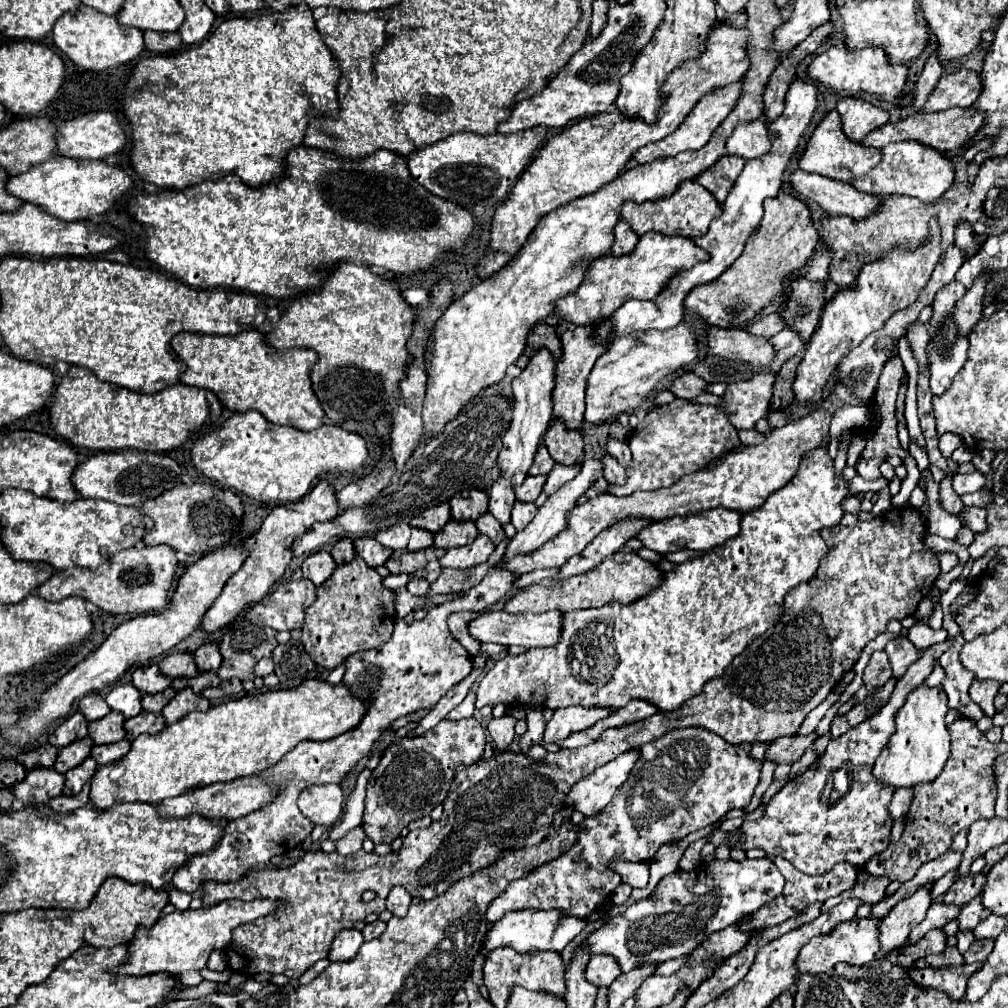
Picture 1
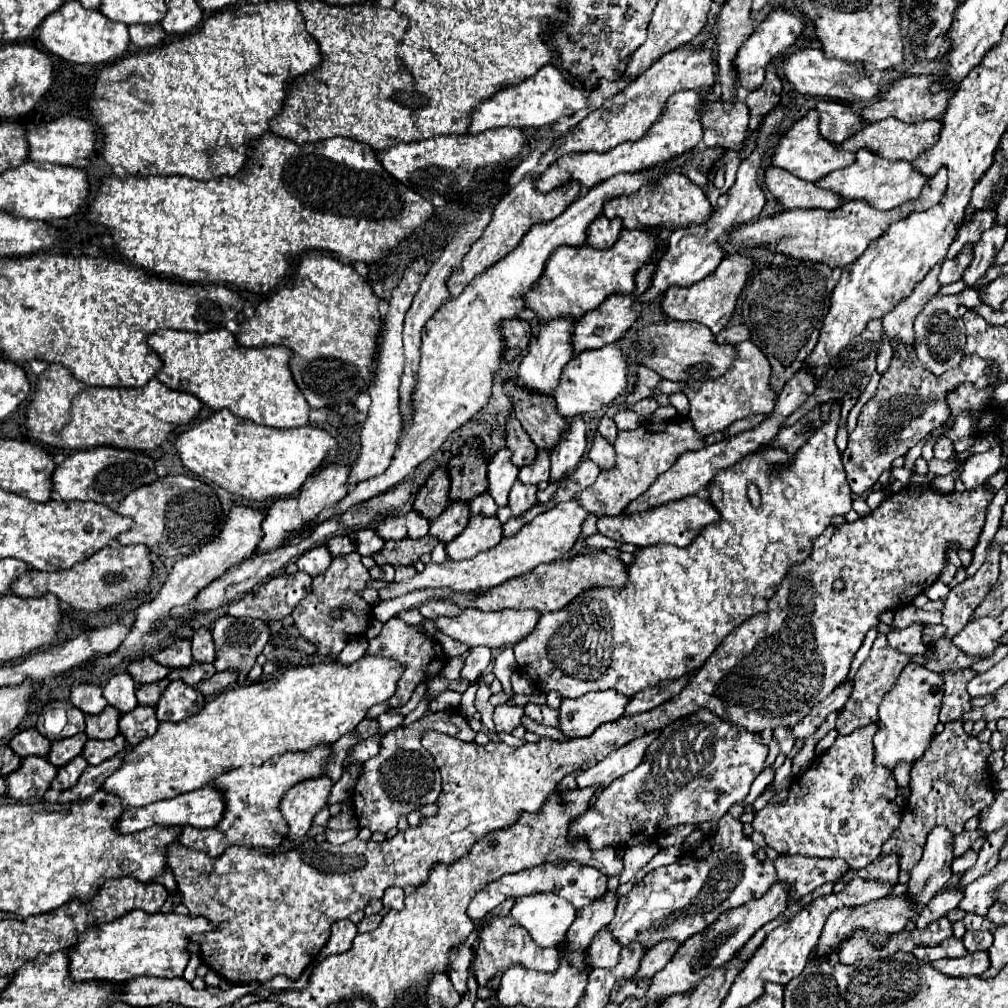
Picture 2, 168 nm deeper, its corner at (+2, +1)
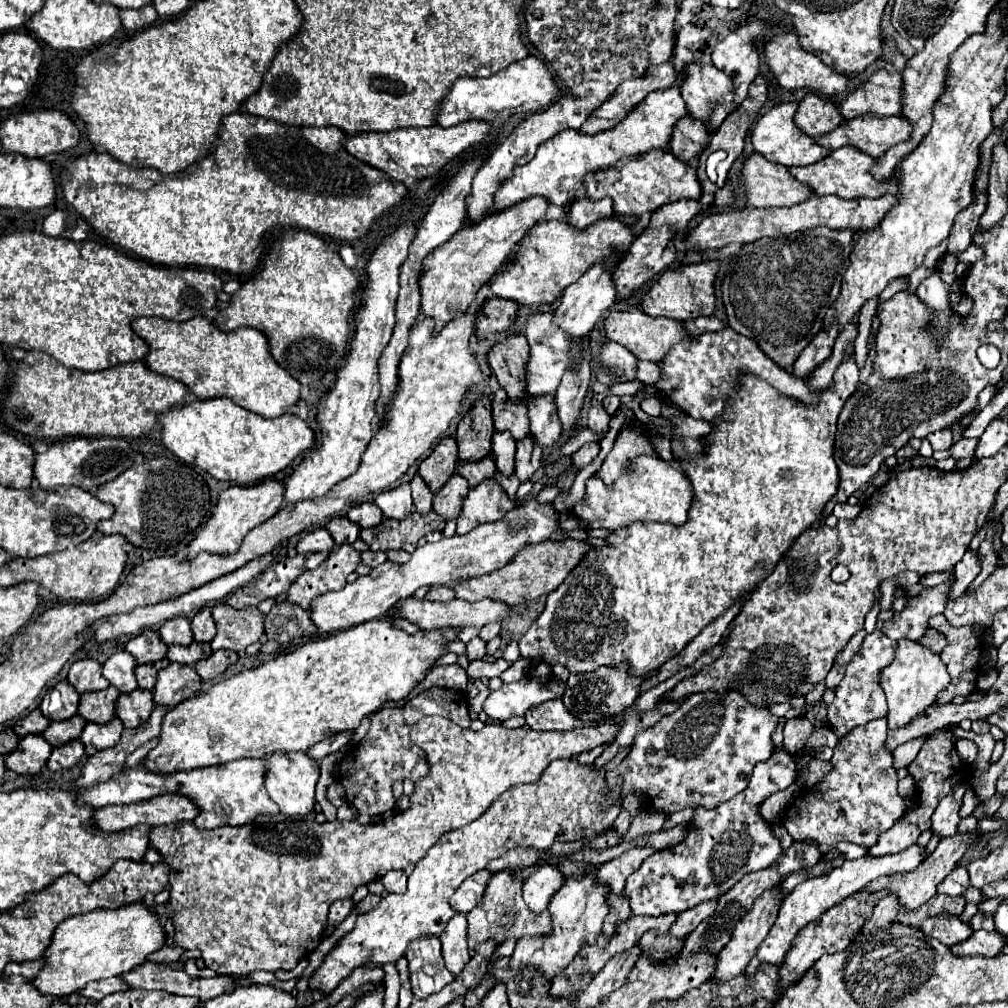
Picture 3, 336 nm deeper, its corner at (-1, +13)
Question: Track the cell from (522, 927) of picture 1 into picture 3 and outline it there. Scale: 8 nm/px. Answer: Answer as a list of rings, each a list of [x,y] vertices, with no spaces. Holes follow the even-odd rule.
[[[543,865],[523,881],[523,899],[535,915],[541,915],[563,885],[565,877],[561,875],[561,871],[557,871],[555,865]]]

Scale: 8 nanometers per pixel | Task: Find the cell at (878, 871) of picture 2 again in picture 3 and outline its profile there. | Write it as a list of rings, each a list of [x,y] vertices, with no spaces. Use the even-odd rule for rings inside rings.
[[[897,821],[889,831],[881,833],[881,839],[877,841],[877,845],[873,845],[869,849],[869,857],[885,857],[885,855],[893,855],[893,853],[901,853],[907,847],[915,845],[917,837],[921,835],[921,831],[909,823],[901,823]]]

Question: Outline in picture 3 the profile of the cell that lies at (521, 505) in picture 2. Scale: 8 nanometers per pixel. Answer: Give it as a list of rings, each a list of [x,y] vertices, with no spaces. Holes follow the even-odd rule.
[[[525,439],[525,443],[517,443],[515,475],[519,477],[521,483],[525,483],[533,477],[533,473],[541,467],[541,459],[543,459],[543,451],[537,451],[537,447],[533,447],[533,443],[529,443],[529,439]]]

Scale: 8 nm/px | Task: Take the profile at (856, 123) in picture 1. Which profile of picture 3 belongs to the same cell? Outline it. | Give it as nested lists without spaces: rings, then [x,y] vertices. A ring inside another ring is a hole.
[[[807,93],[801,103],[799,103],[799,111],[797,111],[797,125],[813,137],[821,137],[833,129],[837,129],[843,123],[843,115],[839,113],[839,107],[829,101],[823,99],[815,93]]]

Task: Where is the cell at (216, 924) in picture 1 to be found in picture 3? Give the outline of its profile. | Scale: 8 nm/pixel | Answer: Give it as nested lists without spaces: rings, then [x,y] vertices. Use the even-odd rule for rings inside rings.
[[[143,901],[119,909],[95,909],[83,915],[73,915],[57,927],[49,951],[45,951],[47,965],[35,979],[35,987],[45,995],[71,995],[83,989],[89,981],[117,977],[141,963],[167,943],[167,933],[159,915]]]

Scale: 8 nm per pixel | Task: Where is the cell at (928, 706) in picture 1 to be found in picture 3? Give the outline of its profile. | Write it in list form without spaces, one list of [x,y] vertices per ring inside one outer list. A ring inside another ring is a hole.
[[[901,639],[893,663],[881,671],[881,687],[889,703],[889,713],[887,713],[889,729],[893,731],[915,721],[927,707],[935,703],[937,693],[947,689],[947,685],[949,685],[949,673],[945,669],[945,663],[939,659],[939,655],[931,653],[927,647],[919,645],[917,641]]]

